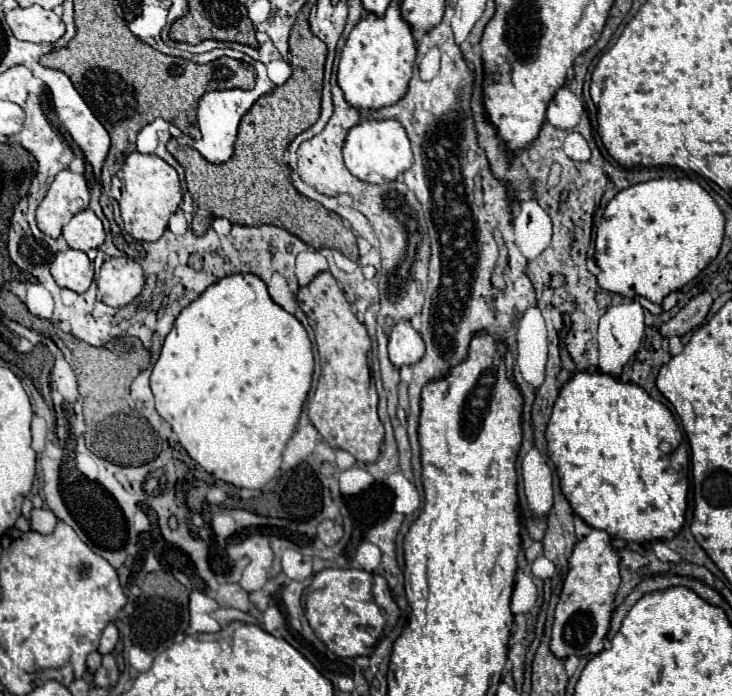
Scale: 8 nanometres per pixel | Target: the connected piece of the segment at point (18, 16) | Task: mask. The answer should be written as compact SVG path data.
M39 5L27 9L17 7L13 11L7 11L5 17L19 41L55 43L65 33L65 23L61 21L61 17Z

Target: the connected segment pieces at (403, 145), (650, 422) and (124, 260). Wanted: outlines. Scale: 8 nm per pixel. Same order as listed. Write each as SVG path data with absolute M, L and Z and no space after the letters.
M367 119L349 129L343 143L343 157L347 169L369 183L387 183L393 181L399 173L405 173L413 163L411 145L405 133L405 127L399 119Z
M599 371L575 373L559 391L545 437L547 455L555 463L561 491L573 513L589 527L607 531L613 539L625 539L627 543L667 541L681 531L689 491L687 445L681 443L683 435L673 413L663 403L651 399L645 389L621 383Z
M125 255L109 257L101 265L97 285L103 295L103 303L109 307L123 307L141 293L145 285L143 267Z

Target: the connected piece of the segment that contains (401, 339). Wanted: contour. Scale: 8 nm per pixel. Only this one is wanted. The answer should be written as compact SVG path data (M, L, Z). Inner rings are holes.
M399 321L393 325L389 335L389 357L395 367L417 363L423 357L423 351L425 343L421 333L415 331L409 321Z

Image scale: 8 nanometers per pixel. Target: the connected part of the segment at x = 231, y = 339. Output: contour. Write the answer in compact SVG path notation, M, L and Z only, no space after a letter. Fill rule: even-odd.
M237 273L237 275L229 275L219 279L217 283L213 283L211 287L207 287L207 291L203 291L203 295L187 305L179 317L175 319L173 329L169 331L163 347L161 347L161 355L153 367L151 373L151 391L155 395L155 407L157 413L173 427L173 431L179 437L181 447L189 453L189 457L193 461L197 461L207 473L211 473L215 479L221 479L225 483L231 483L235 487L245 487L245 489L263 489L279 471L281 465L281 455L283 449L287 445L287 441L291 439L297 423L299 423L299 415L303 409L303 403L307 399L309 387L311 387L311 377L313 377L313 349L311 349L311 341L309 335L305 331L305 327L287 311L283 311L283 307L279 307L277 303L273 303L273 299L267 293L265 283L251 273Z

